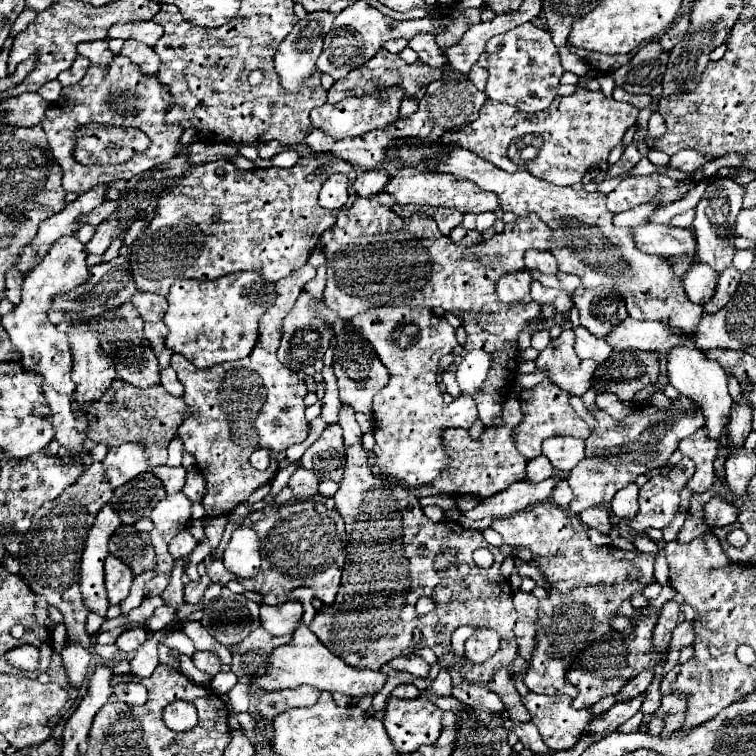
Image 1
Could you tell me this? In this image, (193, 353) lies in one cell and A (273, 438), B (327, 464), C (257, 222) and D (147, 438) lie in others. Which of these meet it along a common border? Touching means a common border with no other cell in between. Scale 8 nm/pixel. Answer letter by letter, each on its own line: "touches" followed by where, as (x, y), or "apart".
A: touches (236, 359)
B: apart
C: touches (221, 276)
D: apart

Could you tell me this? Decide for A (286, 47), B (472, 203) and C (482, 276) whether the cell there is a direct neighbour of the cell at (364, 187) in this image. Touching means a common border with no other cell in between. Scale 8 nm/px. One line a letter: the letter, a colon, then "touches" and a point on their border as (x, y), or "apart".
A: apart
B: touches (385, 184)
C: touches (367, 197)

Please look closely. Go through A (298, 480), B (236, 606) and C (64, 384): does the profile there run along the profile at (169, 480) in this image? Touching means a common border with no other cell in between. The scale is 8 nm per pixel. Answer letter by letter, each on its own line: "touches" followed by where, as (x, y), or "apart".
A: apart
B: apart
C: apart

